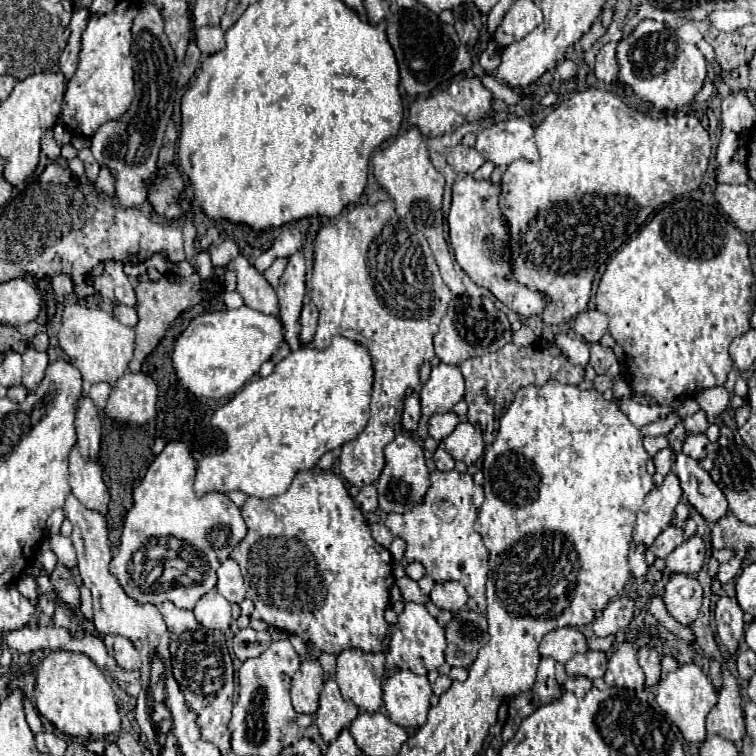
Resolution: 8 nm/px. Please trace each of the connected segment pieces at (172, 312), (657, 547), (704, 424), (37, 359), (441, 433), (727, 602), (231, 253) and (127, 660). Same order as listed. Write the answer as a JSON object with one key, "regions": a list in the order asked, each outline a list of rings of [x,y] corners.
{"regions":[[[[173,273],[162,276],[160,281],[150,283],[150,281],[142,281],[136,287],[136,311],[138,311],[138,325],[136,329],[136,349],[134,349],[134,357],[130,361],[130,371],[140,371],[142,361],[154,351],[154,347],[160,343],[160,339],[164,337],[166,329],[170,327],[170,323],[174,319],[180,317],[182,311],[186,311],[188,307],[194,307],[200,303],[200,277],[198,275],[190,275],[190,277],[180,277]]],[[[668,525],[658,537],[656,537],[656,541],[654,541],[654,545],[650,547],[652,549],[652,553],[656,555],[656,557],[662,557],[662,559],[666,559],[682,541],[684,541],[684,537],[682,537],[682,527],[674,527],[674,525]]],[[[698,411],[696,415],[690,415],[684,419],[684,427],[686,427],[686,433],[692,433],[692,435],[698,435],[698,433],[705,433],[708,429],[708,419],[704,415],[704,411]]],[[[32,345],[26,347],[26,351],[22,353],[24,357],[24,377],[22,383],[28,391],[32,391],[44,377],[44,369],[48,365],[48,355],[46,351],[38,351]]],[[[448,411],[448,413],[438,413],[438,415],[432,415],[430,417],[430,423],[428,423],[428,433],[430,433],[430,437],[434,439],[434,441],[438,441],[438,443],[442,443],[452,431],[454,431],[454,427],[460,423],[460,419],[458,419],[458,415],[456,413],[452,413],[452,411]]],[[[724,595],[720,597],[720,601],[714,607],[714,619],[716,619],[716,633],[718,633],[718,641],[722,641],[722,645],[734,653],[738,647],[738,641],[744,633],[744,621],[742,621],[744,611],[740,609],[738,601]]],[[[230,239],[222,241],[220,245],[212,247],[210,249],[210,259],[212,259],[212,267],[214,269],[220,269],[220,267],[226,267],[232,259],[238,257],[238,247],[236,243],[232,243]]],[[[126,637],[114,639],[114,657],[122,669],[140,669],[140,653]]]]}

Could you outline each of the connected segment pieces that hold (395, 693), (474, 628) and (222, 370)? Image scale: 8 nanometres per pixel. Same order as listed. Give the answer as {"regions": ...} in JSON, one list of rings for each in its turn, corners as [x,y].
{"regions":[[[[400,669],[384,683],[384,707],[400,727],[422,727],[430,709],[432,689],[426,677]]],[[[460,611],[446,625],[446,661],[452,667],[470,667],[478,655],[478,649],[488,643],[486,617],[476,611]]],[[[250,307],[214,311],[190,321],[174,343],[172,367],[182,387],[198,399],[224,399],[240,391],[280,347],[284,345],[282,323]]]]}

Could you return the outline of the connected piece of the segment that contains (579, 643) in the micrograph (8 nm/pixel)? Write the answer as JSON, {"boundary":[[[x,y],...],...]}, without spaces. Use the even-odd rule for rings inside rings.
{"boundary":[[[562,627],[544,635],[544,639],[538,645],[538,651],[542,657],[552,657],[558,663],[566,663],[576,653],[588,651],[588,643],[576,627]]]}

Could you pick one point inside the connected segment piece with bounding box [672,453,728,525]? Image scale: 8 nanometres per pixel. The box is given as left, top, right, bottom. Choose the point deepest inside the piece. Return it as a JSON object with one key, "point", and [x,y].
{"point":[701,492]}

